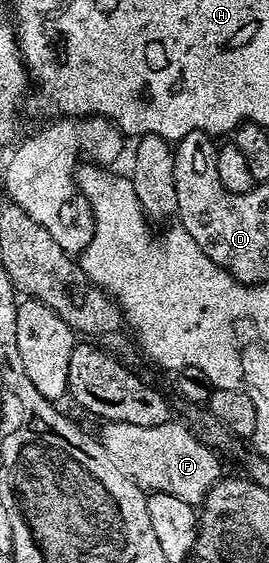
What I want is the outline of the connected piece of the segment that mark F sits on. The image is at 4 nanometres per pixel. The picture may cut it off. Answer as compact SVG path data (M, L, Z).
M111 420L101 425L100 439L112 462L147 493L172 494L195 506L201 505L212 486L220 478L219 453L200 442L185 423L171 422L164 426L132 426L132 422Z

